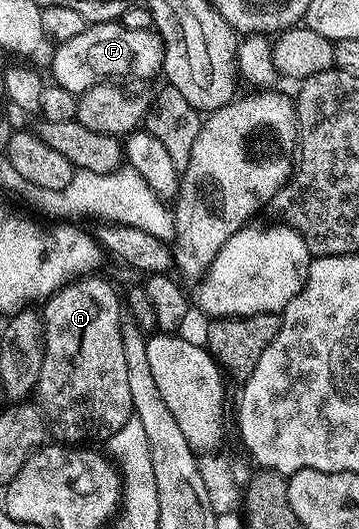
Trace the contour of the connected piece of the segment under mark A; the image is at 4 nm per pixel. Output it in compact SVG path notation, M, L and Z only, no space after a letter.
M98 277L67 282L40 310L42 363L36 402L49 433L62 444L105 443L134 412L122 339L124 306L113 284Z

